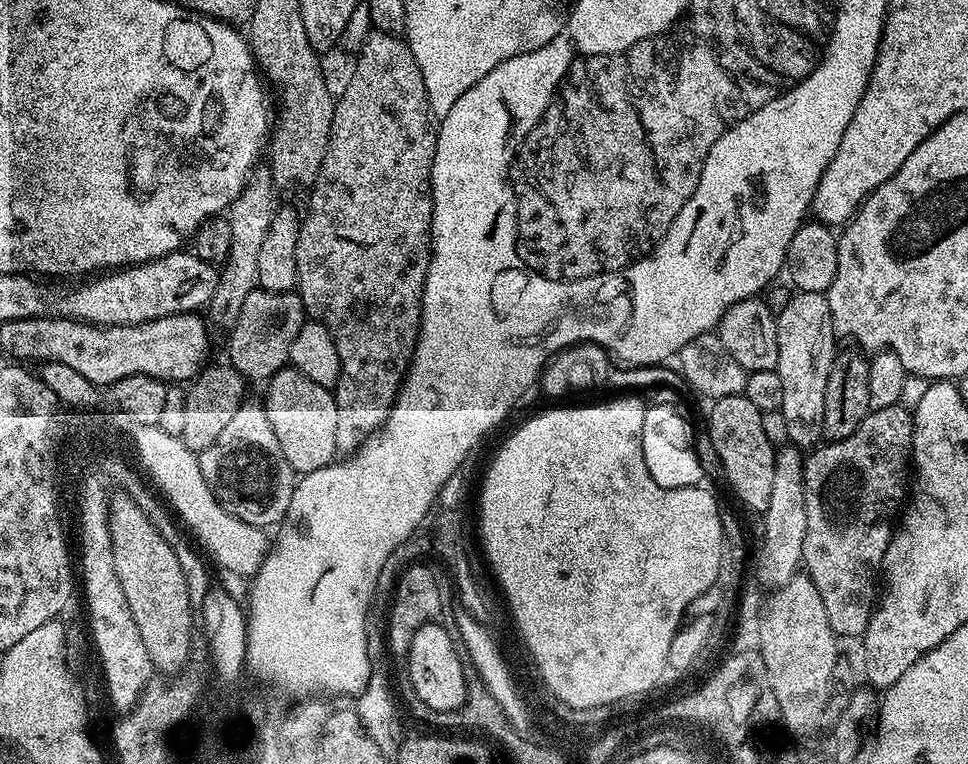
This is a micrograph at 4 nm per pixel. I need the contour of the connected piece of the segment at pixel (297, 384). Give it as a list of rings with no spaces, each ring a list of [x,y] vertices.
[[[291,366],[281,367],[267,381],[268,393],[262,397],[266,418],[274,426],[278,437],[278,446],[286,454],[286,462],[297,474],[322,470],[327,464],[337,459],[336,443],[338,442],[338,406],[333,389],[323,388],[318,382],[310,382]]]

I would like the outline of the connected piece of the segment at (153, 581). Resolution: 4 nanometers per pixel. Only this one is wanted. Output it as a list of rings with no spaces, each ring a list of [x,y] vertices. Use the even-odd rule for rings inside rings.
[[[117,495],[111,503],[108,525],[110,526],[110,542],[114,550],[114,570],[118,574],[118,582],[122,582],[122,594],[126,594],[126,606],[130,606],[130,614],[134,614],[134,626],[138,626],[138,634],[142,634],[142,646],[146,646],[146,654],[152,659],[153,669],[168,670],[176,674],[188,664],[192,652],[192,611],[194,605],[188,593],[188,583],[182,574],[182,566],[178,566],[178,554],[162,538],[162,534],[154,528],[150,518],[131,500],[128,495]]]

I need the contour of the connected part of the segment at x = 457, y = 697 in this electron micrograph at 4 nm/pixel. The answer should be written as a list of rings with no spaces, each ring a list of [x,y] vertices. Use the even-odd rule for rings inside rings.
[[[440,622],[423,624],[414,634],[414,642],[410,642],[406,657],[408,684],[427,711],[459,712],[468,700],[468,676],[464,673],[466,664],[453,633],[448,633],[442,625]]]

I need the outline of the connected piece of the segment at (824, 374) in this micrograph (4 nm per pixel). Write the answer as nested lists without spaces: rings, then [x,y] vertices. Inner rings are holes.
[[[797,291],[777,315],[777,372],[782,381],[783,402],[780,411],[786,418],[789,441],[801,450],[815,447],[823,437],[826,382],[829,381],[833,358],[838,351],[838,337],[830,316],[828,297],[820,292]]]

